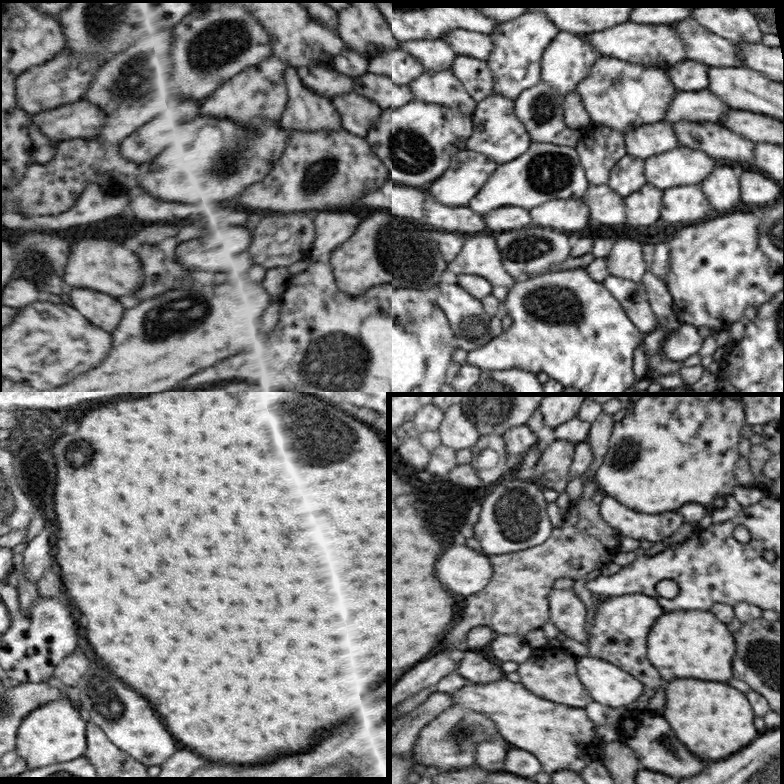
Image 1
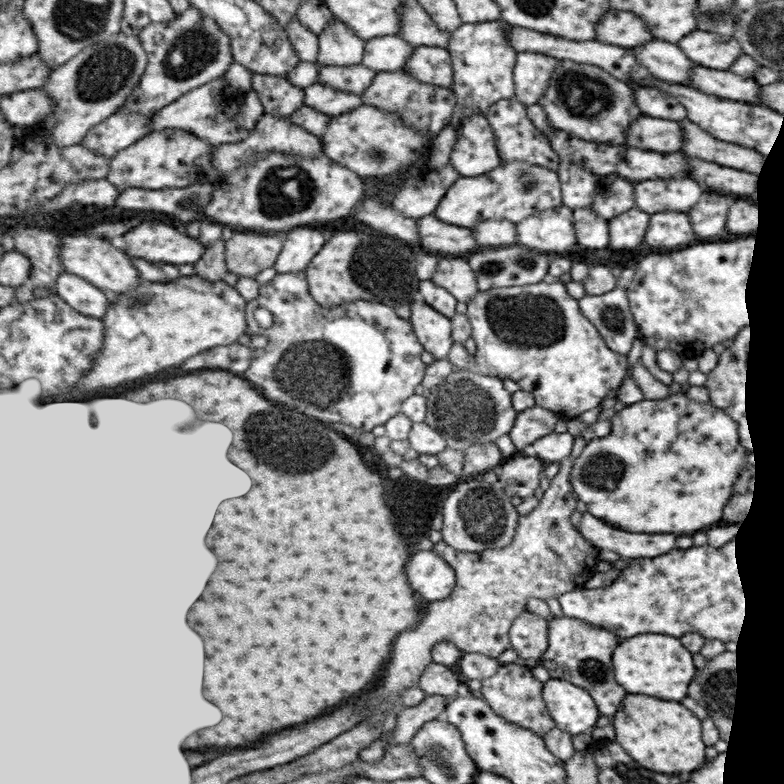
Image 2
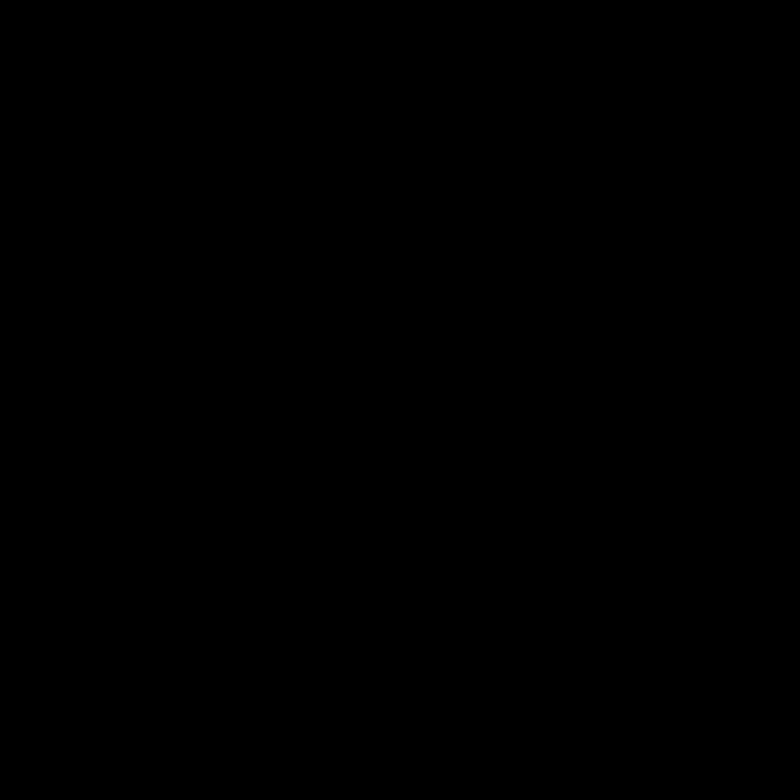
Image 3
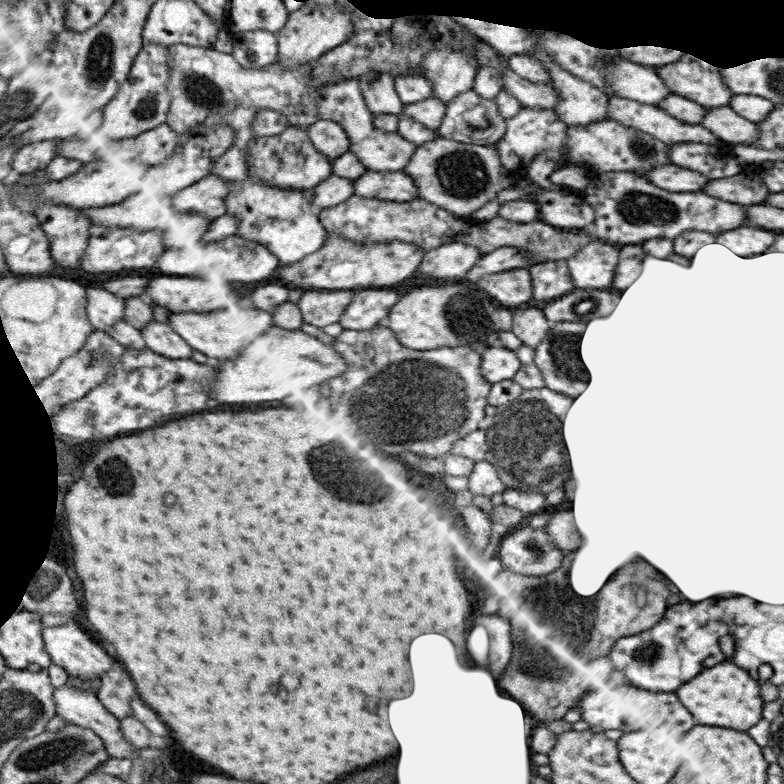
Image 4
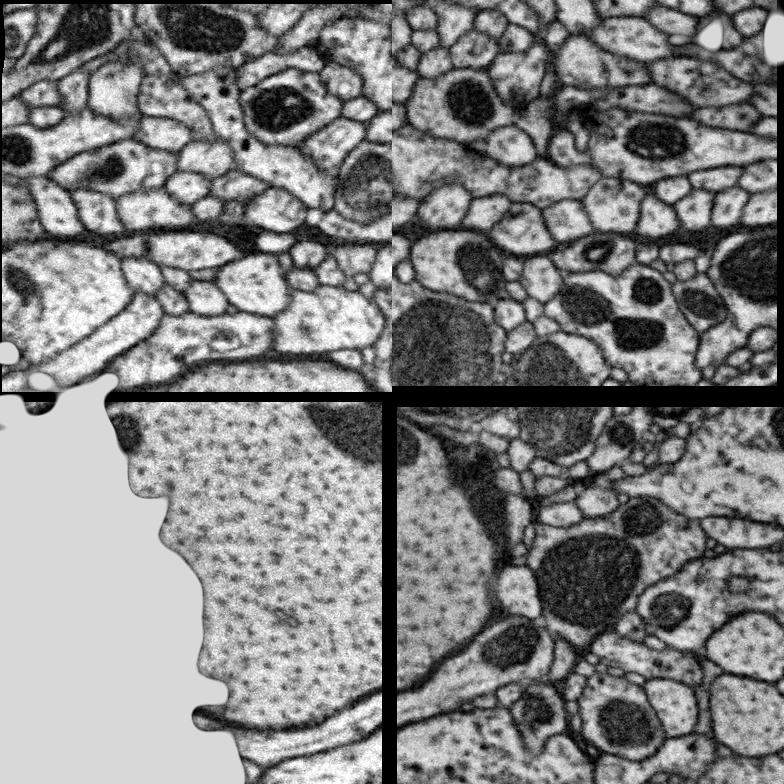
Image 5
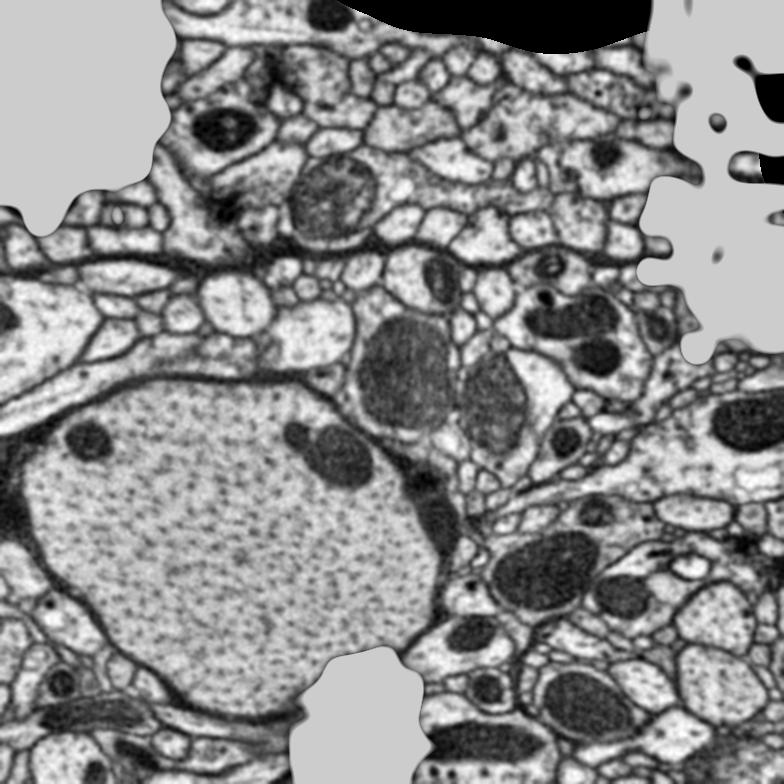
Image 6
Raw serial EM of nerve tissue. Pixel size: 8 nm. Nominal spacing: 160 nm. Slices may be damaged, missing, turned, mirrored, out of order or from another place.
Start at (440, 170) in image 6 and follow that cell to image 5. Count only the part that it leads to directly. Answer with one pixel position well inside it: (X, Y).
(511, 146)

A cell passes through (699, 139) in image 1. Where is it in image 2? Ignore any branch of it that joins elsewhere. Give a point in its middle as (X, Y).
(716, 177)

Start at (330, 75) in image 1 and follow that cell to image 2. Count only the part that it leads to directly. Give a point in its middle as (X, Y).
(279, 97)

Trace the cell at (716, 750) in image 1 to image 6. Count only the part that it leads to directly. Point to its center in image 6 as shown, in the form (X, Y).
(718, 687)

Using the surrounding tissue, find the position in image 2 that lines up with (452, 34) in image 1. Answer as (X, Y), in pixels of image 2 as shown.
(425, 28)

